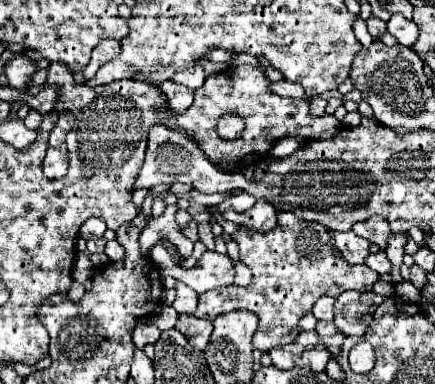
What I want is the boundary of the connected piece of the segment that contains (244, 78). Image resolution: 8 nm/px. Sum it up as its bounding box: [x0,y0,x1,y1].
[174,66,340,170]

